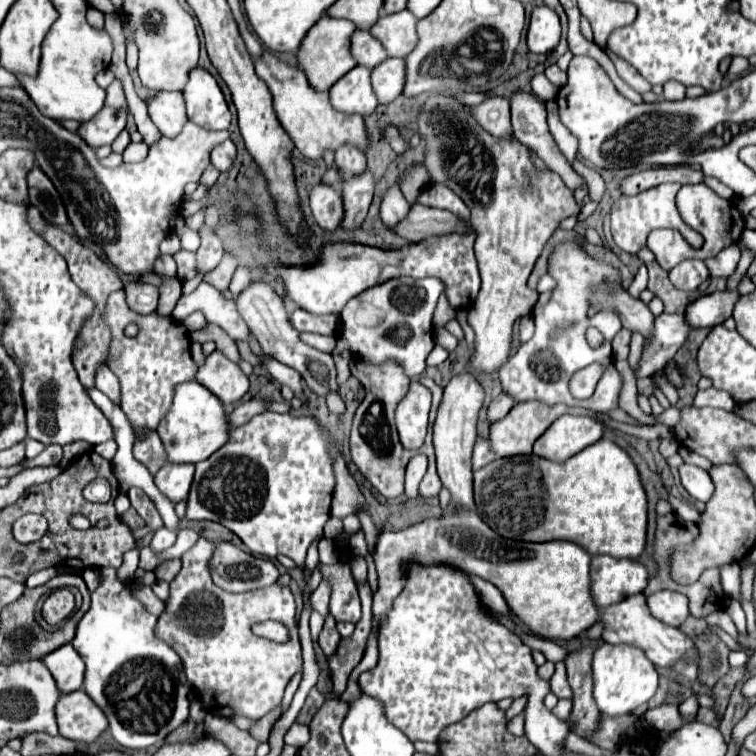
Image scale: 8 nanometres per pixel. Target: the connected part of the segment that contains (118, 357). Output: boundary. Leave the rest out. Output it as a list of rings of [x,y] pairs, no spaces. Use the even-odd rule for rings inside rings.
[[[115,291],[109,297],[105,319],[113,333],[111,343],[111,371],[119,377],[121,383],[121,409],[131,421],[135,431],[141,429],[157,429],[159,421],[171,407],[171,397],[175,385],[183,381],[193,381],[197,373],[197,365],[191,359],[189,333],[175,323],[173,319],[161,319],[155,313],[139,315],[131,311],[125,303],[125,293]],[[129,323],[139,325],[139,333],[135,337],[127,337],[123,331]]]

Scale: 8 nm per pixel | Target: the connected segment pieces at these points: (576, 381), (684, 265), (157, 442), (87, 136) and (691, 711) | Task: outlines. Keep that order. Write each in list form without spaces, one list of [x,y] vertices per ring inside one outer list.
[[[593,363],[593,365],[577,371],[571,379],[571,393],[577,399],[587,399],[595,391],[595,385],[601,375],[603,375],[603,365],[599,365],[599,363]]]
[[[703,259],[681,261],[669,271],[669,279],[681,291],[695,291],[703,281],[709,279],[709,269]]]
[[[151,433],[151,437],[143,437],[143,441],[135,441],[133,455],[137,461],[141,461],[151,473],[157,473],[165,463],[165,449],[157,433]]]
[[[103,107],[93,119],[81,123],[77,133],[83,137],[83,141],[87,141],[87,145],[97,149],[101,145],[111,145],[115,137],[125,129],[125,123],[127,115],[123,111]]]
[[[691,695],[691,697],[687,697],[687,699],[681,703],[681,707],[679,707],[679,711],[681,711],[683,715],[687,715],[687,717],[693,717],[693,715],[697,713],[697,709],[699,709],[697,695]]]

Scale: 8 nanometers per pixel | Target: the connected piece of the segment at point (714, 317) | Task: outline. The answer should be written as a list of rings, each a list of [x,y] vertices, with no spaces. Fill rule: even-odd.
[[[729,289],[703,295],[687,307],[687,323],[691,327],[719,325],[731,317],[735,301],[739,301],[739,297],[741,295],[737,291],[729,291]],[[725,311],[727,311],[727,317],[725,317]]]

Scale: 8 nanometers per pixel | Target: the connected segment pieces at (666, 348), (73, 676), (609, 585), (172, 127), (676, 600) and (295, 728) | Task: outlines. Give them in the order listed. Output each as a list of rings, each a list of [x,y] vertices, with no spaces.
[[[661,313],[655,319],[655,329],[649,345],[645,345],[637,377],[651,377],[653,371],[663,369],[669,359],[675,357],[675,353],[681,349],[681,345],[687,341],[691,327],[685,323],[685,315],[669,315]]]
[[[69,643],[55,649],[47,657],[43,657],[43,663],[51,671],[61,695],[81,689],[85,663],[83,663],[81,655]]]
[[[595,555],[591,559],[591,599],[597,609],[619,603],[631,595],[643,593],[647,585],[647,569],[631,559],[615,559],[609,555]]]
[[[163,91],[149,103],[149,117],[165,137],[177,137],[187,123],[185,101],[179,91]]]
[[[657,591],[647,597],[651,613],[671,627],[679,627],[689,617],[689,601],[677,591]]]
[[[294,722],[293,725],[287,729],[287,733],[285,733],[285,743],[287,743],[287,745],[293,745],[293,747],[297,747],[297,749],[303,747],[309,739],[309,727],[298,722]]]

